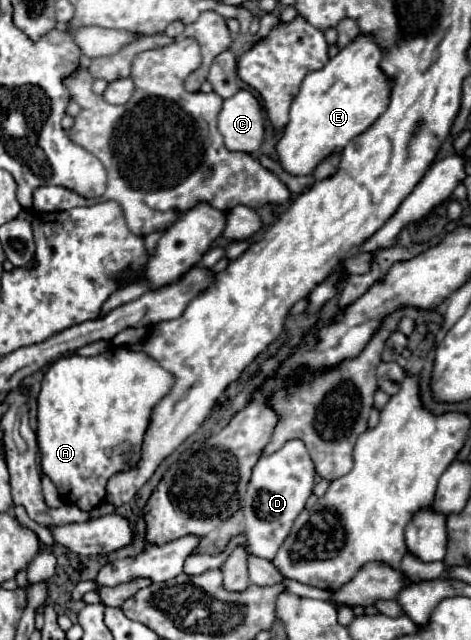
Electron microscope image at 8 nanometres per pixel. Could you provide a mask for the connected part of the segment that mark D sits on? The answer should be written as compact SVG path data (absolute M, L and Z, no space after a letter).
M298 439L288 441L282 449L272 455L262 455L252 469L252 477L242 501L244 533L248 537L248 549L262 559L272 561L286 541L294 519L304 509L314 489L314 463L306 451L306 445Z

